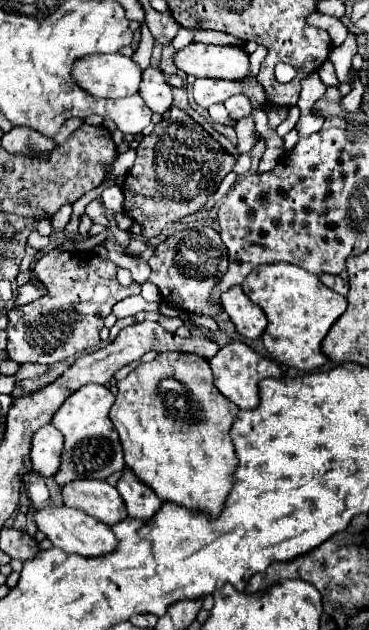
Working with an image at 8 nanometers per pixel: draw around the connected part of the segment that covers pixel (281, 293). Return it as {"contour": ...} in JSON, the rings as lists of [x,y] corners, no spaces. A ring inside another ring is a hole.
{"contour":[[[293,264],[259,266],[243,280],[241,288],[267,316],[263,344],[277,364],[311,372],[327,362],[321,354],[321,342],[347,308],[347,300],[343,296],[323,286],[319,276]]]}

